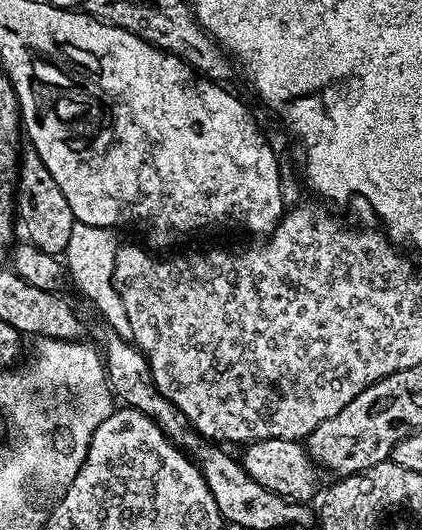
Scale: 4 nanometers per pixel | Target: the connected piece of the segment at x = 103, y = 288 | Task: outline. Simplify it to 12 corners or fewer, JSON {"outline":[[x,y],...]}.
{"outline":[[76,221],[64,264],[101,319],[133,329],[113,284],[118,242],[107,227]]}

